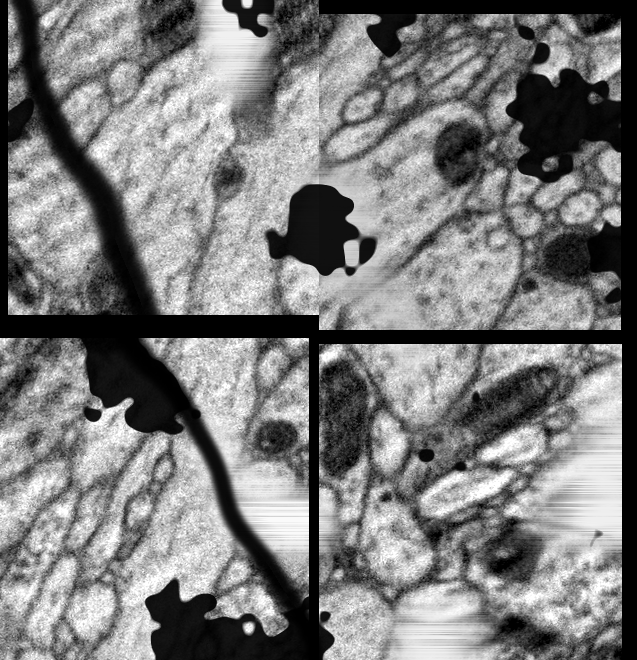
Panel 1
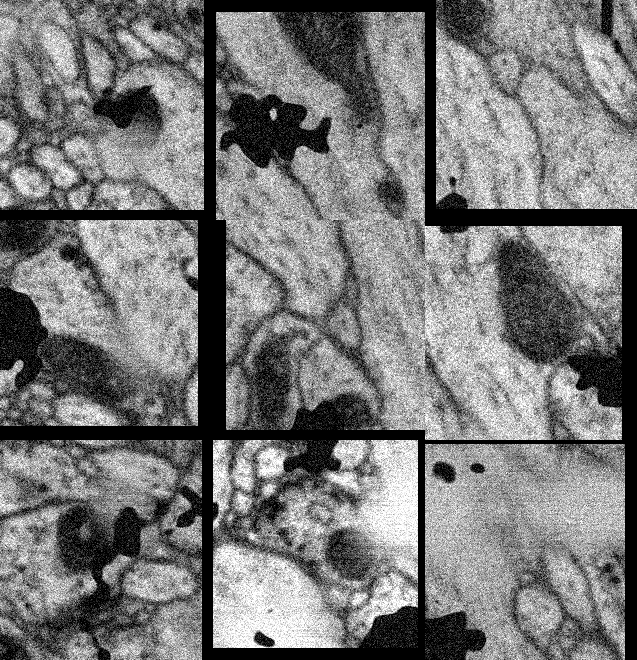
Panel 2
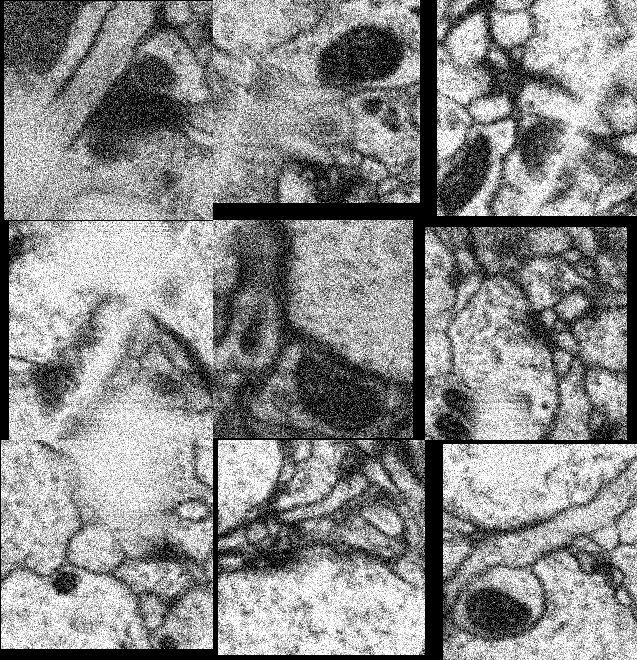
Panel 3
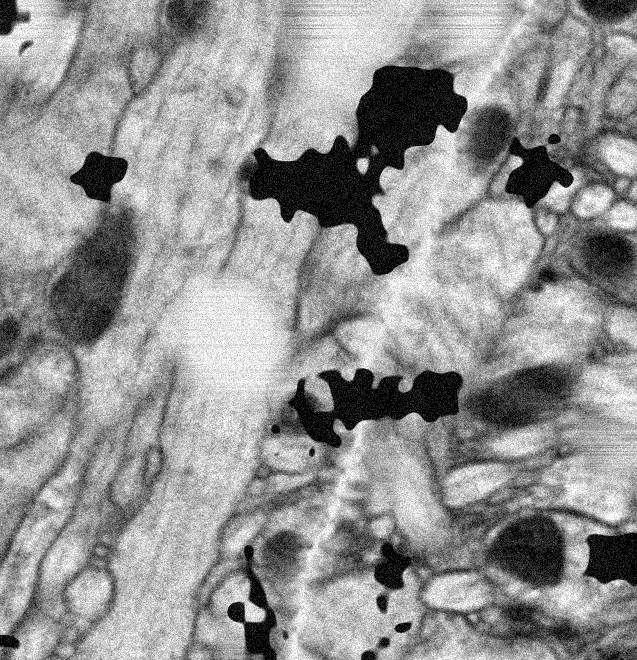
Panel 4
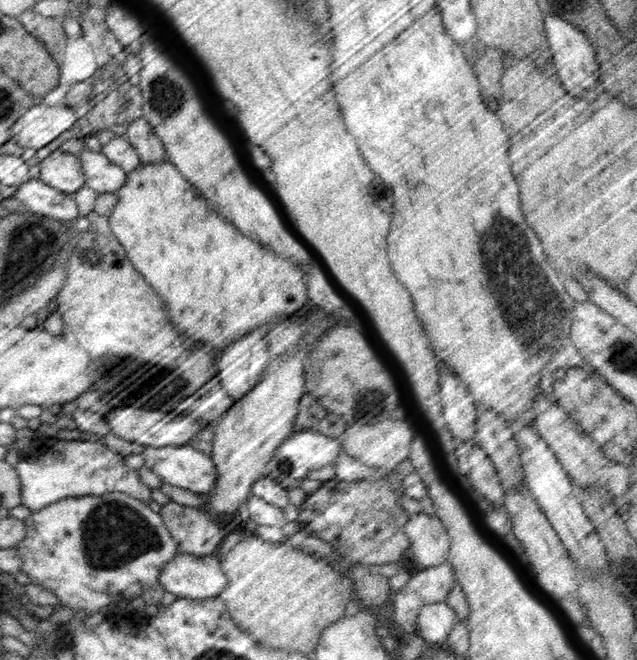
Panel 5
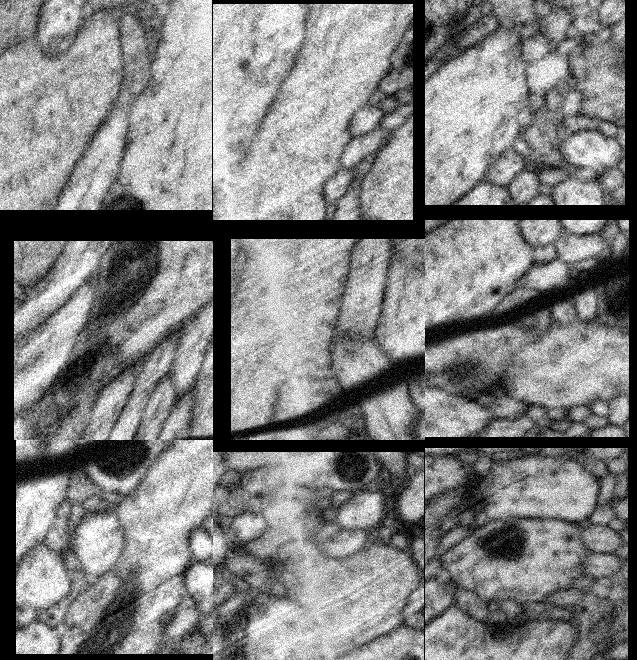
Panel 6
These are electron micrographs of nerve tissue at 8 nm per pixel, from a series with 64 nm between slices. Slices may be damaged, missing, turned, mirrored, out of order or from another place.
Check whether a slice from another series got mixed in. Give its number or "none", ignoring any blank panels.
3

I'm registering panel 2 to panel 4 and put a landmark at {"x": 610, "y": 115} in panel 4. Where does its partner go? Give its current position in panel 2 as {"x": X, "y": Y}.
{"x": 13, "y": 94}

